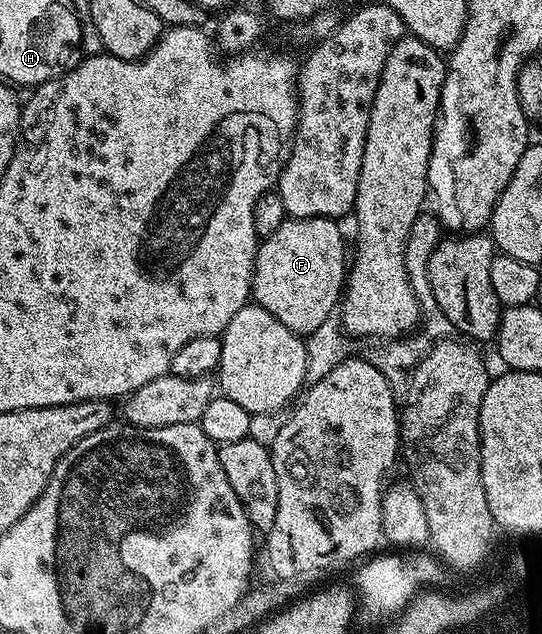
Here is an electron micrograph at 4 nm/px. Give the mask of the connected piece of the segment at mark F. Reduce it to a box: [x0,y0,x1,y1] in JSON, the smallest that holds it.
[251,218,347,336]

